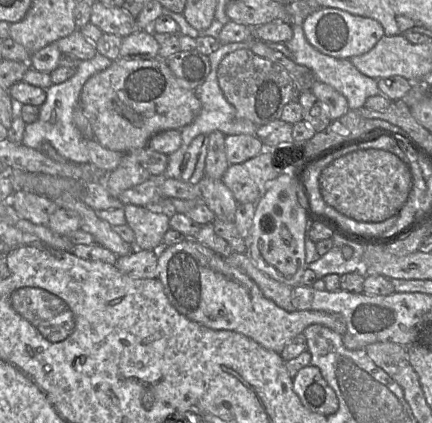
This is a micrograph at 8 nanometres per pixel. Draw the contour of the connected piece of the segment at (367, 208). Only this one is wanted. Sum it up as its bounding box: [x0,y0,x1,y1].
[321,149,412,222]

